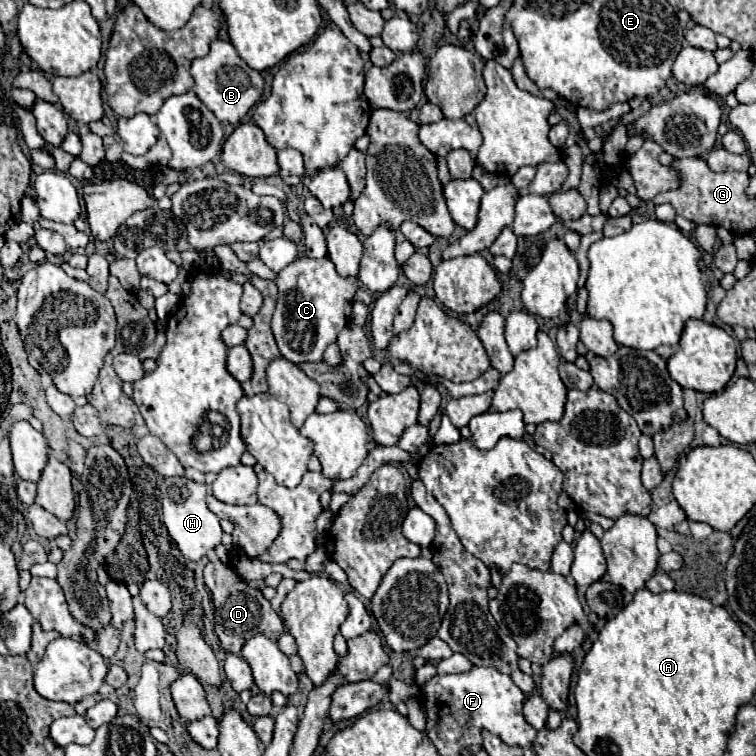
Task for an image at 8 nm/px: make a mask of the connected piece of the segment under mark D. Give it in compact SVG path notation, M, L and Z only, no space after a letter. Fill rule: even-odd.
M213 560L205 566L205 584L213 592L215 602L215 634L221 640L221 648L225 652L239 654L243 644L253 638L255 634L263 634L271 640L279 640L279 636L285 632L283 622L279 614L271 608L271 604L263 598L261 590L247 586L245 580L241 580L227 564Z

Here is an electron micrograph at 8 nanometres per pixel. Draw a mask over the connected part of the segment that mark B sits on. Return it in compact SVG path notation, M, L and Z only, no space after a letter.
M215 40L211 42L211 50L203 58L195 58L191 64L191 76L193 76L193 91L197 98L221 120L229 124L237 124L253 104L259 102L263 94L263 76L249 68L237 54L231 42L227 40Z

